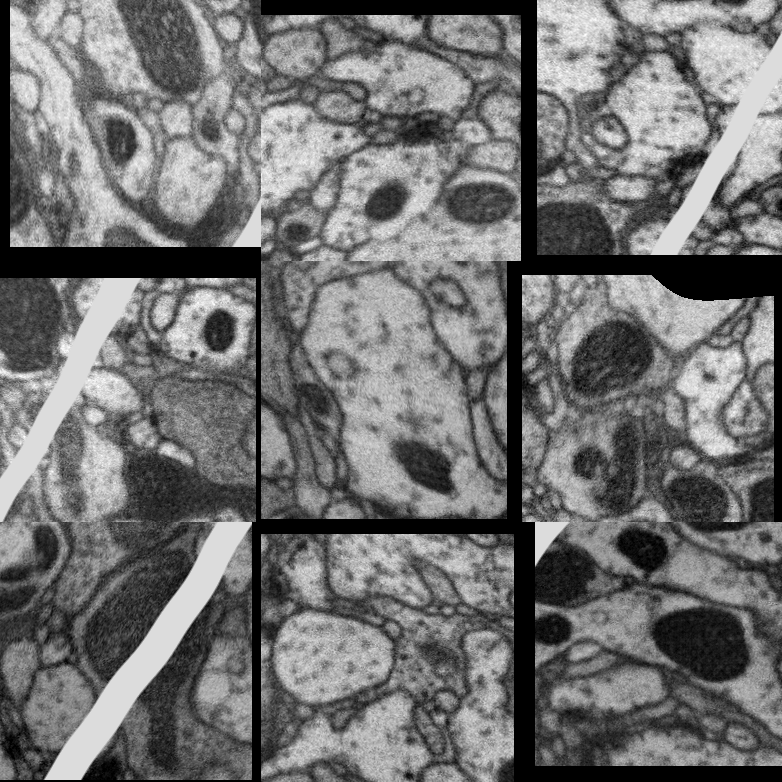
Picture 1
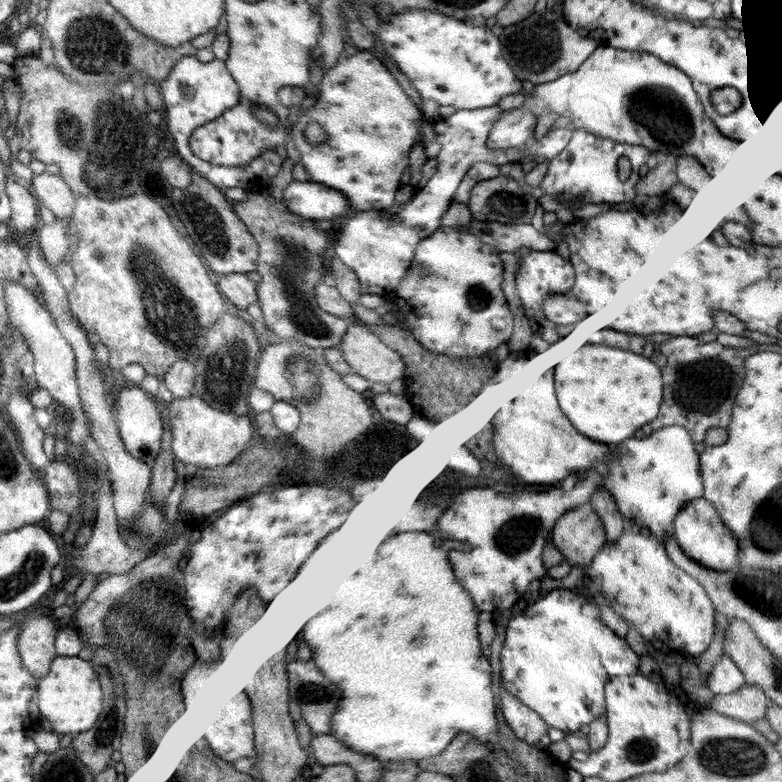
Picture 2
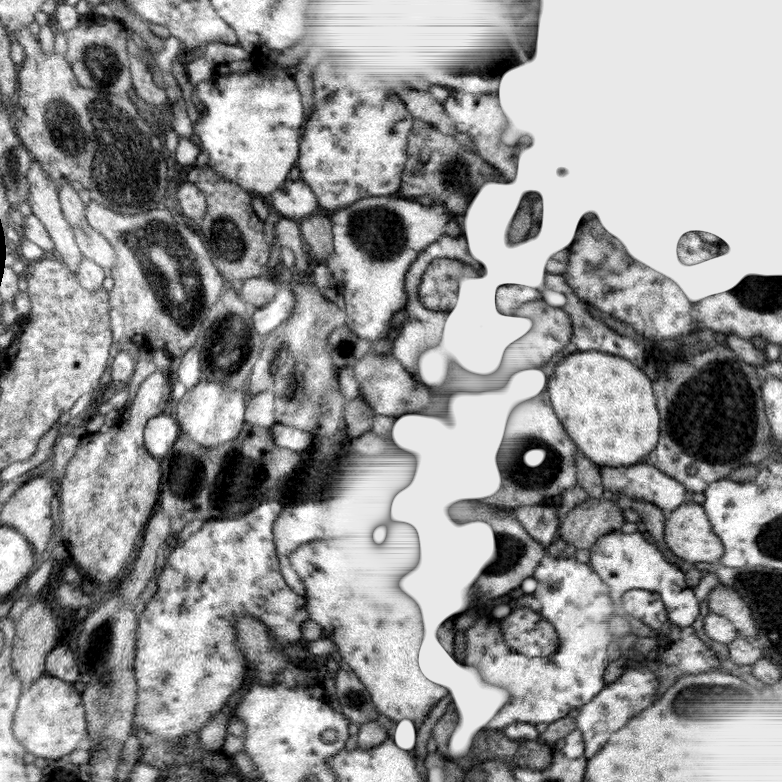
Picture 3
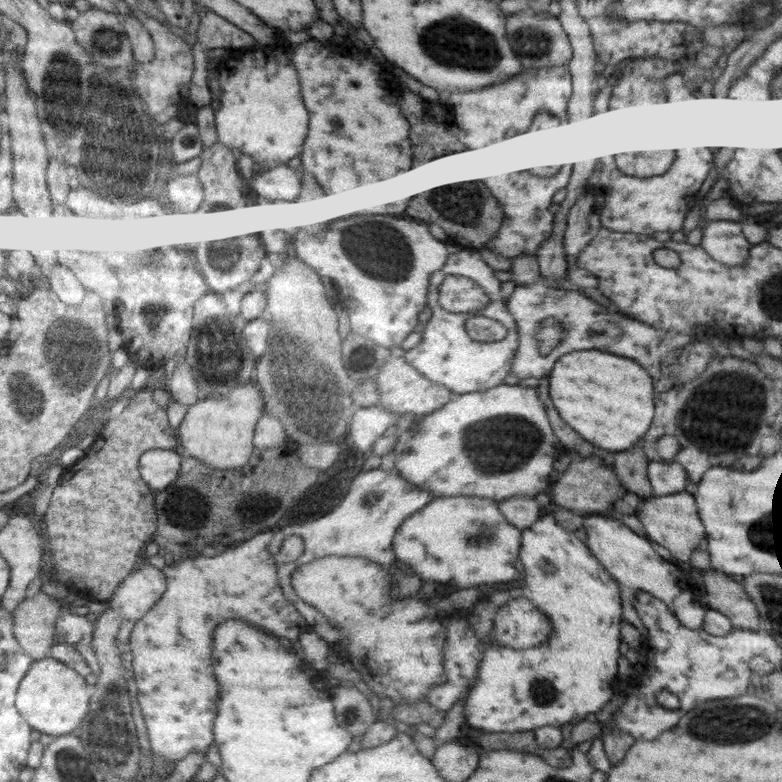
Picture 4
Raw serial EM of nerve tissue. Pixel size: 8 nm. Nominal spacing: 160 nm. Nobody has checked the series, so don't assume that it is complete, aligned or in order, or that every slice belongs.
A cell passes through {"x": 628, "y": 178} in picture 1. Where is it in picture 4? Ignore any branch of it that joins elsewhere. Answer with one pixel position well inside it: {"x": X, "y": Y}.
{"x": 282, "y": 184}

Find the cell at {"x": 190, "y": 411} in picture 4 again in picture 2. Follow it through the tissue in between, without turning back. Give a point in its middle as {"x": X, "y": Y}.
{"x": 203, "y": 438}

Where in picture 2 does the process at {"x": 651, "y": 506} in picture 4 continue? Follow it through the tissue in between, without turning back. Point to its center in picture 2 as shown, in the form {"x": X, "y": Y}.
{"x": 699, "y": 530}

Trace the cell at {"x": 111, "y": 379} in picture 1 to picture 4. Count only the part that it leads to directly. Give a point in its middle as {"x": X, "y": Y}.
{"x": 400, "y": 388}

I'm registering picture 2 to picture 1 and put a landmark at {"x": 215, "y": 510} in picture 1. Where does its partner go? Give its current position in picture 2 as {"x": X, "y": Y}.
{"x": 489, "y": 507}

